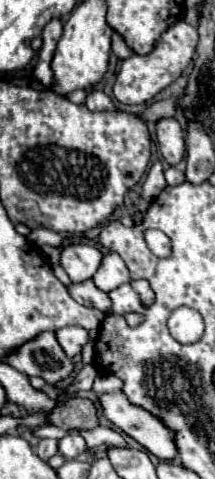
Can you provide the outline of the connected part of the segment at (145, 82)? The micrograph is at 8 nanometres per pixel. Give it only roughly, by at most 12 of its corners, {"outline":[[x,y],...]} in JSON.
{"outline":[[183,20],[151,54],[123,60],[115,98],[149,102],[191,64],[197,28]]}

